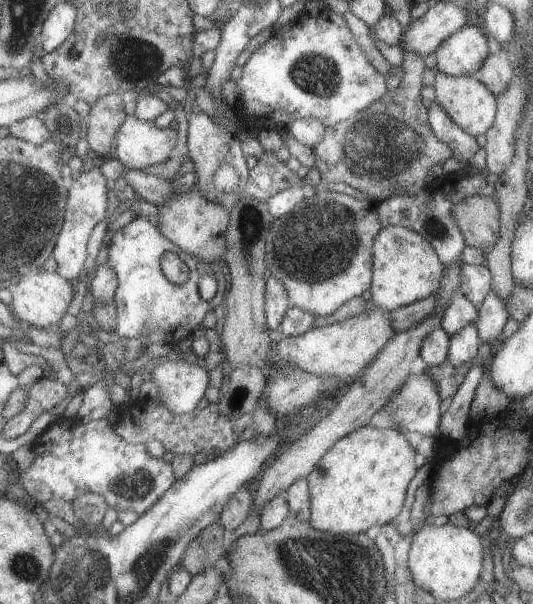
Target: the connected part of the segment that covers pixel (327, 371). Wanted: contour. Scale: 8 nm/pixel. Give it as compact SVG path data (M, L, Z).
M426 297L422 301L416 301L414 305L406 305L402 309L394 309L386 313L384 309L372 307L366 313L338 321L334 325L324 327L312 327L308 333L300 337L284 337L280 343L276 343L276 357L278 363L276 369L294 369L304 371L316 377L338 377L344 381L346 377L362 377L362 371L366 365L376 361L378 353L388 345L388 341L396 333L404 333L424 321L436 305L434 297Z

